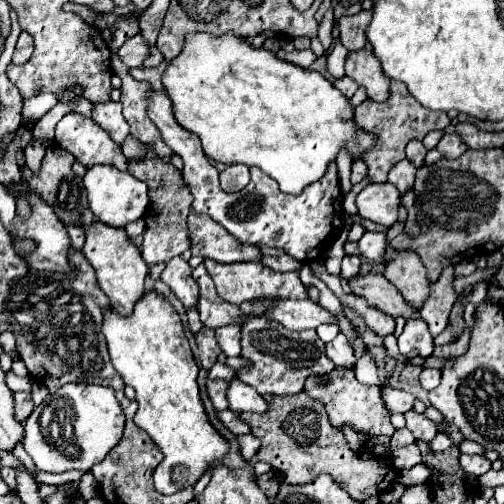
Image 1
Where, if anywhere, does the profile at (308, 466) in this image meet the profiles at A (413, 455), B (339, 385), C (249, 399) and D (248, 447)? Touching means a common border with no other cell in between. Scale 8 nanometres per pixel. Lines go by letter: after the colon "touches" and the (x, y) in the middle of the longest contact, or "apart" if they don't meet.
A: touches (395, 465)
B: touches (323, 407)
C: touches (257, 412)
D: touches (260, 443)

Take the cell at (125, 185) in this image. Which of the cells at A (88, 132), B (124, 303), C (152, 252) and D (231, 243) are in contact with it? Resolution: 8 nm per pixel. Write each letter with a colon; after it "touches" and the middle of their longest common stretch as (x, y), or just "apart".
A: touches (108, 164)
B: touches (108, 224)
C: touches (147, 189)
D: apart

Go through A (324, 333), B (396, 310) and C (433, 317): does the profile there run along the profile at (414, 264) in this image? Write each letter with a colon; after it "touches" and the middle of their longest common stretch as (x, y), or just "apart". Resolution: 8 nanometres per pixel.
A: apart
B: touches (400, 292)
C: touches (426, 297)

